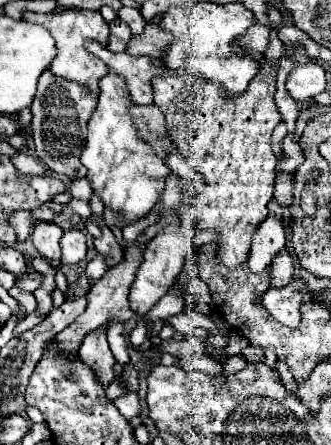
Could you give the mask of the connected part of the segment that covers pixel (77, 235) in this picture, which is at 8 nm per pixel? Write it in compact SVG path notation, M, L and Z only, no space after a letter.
M66 230L60 238L62 246L62 262L64 264L78 264L86 258L86 236L82 230Z

